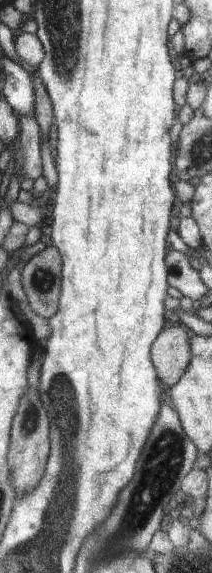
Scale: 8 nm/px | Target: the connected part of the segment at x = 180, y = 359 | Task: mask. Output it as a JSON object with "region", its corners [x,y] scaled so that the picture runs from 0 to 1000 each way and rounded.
{"region":[[[802,565],[726,600],[722,625],[778,675],[825,672],[901,632],[896,583],[858,565]]]}

